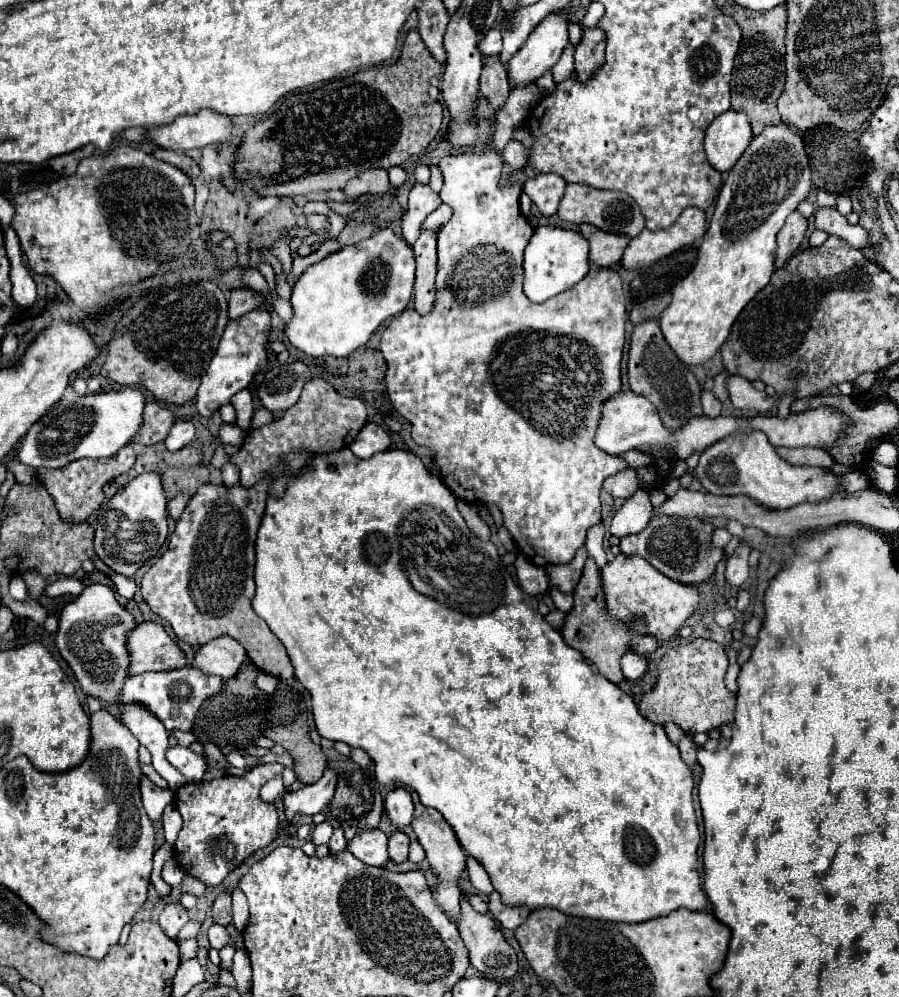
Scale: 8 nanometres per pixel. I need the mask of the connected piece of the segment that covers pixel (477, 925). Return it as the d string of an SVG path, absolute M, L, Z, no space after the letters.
M462 895L460 901L460 917L456 921L460 937L466 945L466 949L470 951L470 963L488 979L496 979L496 981L512 981L516 977L516 973L520 971L518 965L518 957L516 951L506 943L500 927L496 925L496 921L488 915L482 915L478 911L472 909L472 905L468 903L468 895Z

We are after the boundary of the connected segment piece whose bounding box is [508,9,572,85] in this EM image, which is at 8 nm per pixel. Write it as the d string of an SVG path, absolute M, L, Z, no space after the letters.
M560 9L556 13L548 13L540 23L538 27L530 33L530 37L524 41L524 45L518 49L518 53L510 59L510 73L508 73L508 79L514 83L514 85L520 85L520 83L526 83L530 79L538 79L542 77L546 71L550 71L556 61L560 59L564 47L568 45L568 25L570 25L570 13Z

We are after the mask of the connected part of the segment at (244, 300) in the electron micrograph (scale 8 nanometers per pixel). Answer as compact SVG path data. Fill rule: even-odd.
M250 289L232 291L230 293L230 301L228 301L228 317L230 319L238 319L244 313L256 309L262 301L264 301L264 297L258 295L256 291L250 291Z

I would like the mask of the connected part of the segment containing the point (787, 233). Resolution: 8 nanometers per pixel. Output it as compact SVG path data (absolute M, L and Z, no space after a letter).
M794 211L784 227L780 229L778 233L778 251L776 251L776 269L782 269L790 257L798 251L798 247L802 245L804 241L804 235L806 235L806 229L808 229L808 221L798 213Z

